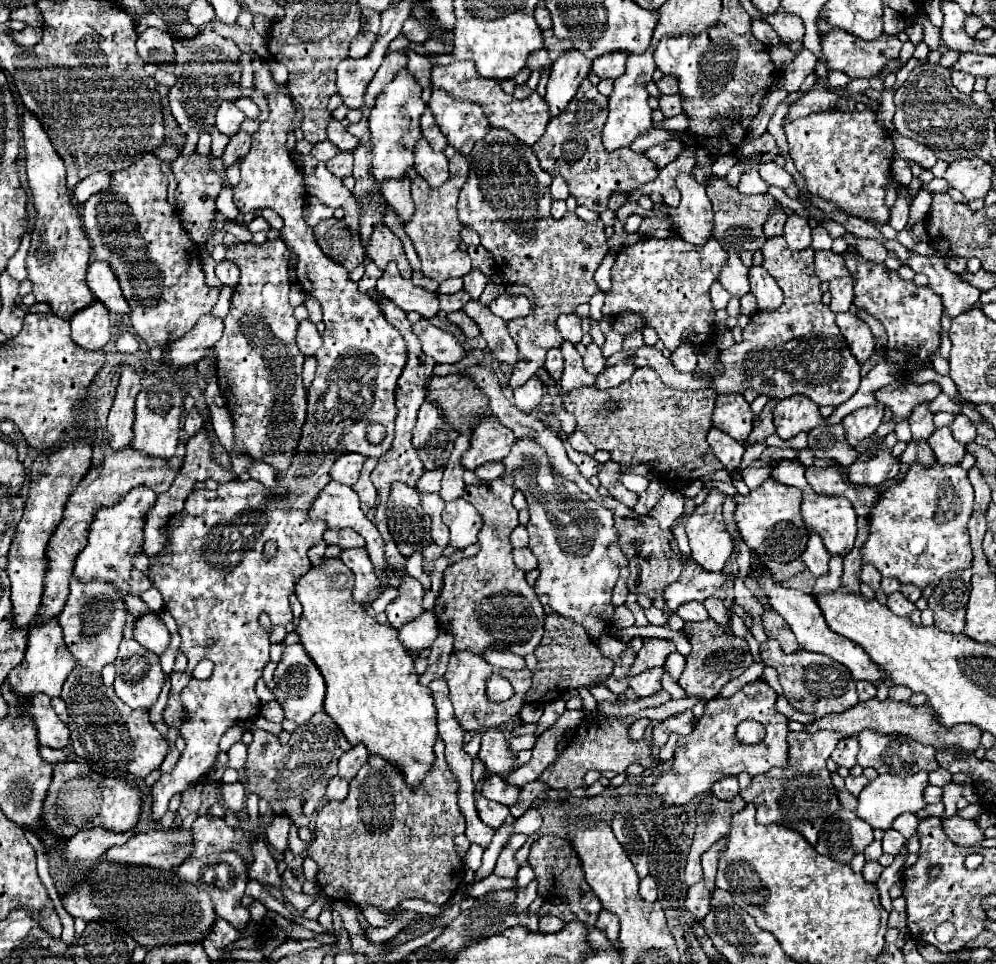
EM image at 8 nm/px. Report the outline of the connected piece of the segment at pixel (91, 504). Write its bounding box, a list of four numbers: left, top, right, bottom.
[37,438,185,622]

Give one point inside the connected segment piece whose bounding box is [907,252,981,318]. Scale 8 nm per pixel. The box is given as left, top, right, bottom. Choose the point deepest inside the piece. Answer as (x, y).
(956, 296)

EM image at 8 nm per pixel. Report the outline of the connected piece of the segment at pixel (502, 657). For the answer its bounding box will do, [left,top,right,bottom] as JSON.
[483,650,525,668]

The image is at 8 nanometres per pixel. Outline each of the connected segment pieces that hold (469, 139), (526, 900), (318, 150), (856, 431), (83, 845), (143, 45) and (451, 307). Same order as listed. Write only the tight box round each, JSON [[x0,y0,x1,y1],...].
[[429,88,491,156],[517,880,537,910],[311,140,339,162],[841,402,885,446],[63,828,135,862],[137,28,173,58],[439,290,469,318]]

